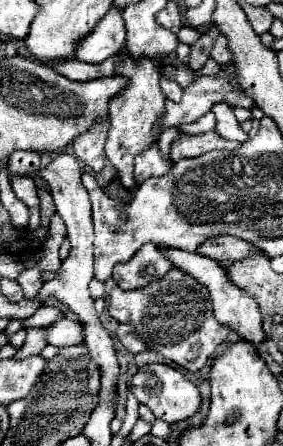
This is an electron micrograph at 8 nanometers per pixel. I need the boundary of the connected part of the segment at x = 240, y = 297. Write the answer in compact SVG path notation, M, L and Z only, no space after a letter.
M162 248L162 254L166 254L166 258L170 258L170 262L176 268L182 268L190 276L198 278L198 282L208 286L210 300L214 304L214 316L216 316L216 320L220 320L220 324L232 328L236 334L240 334L244 340L248 340L252 344L260 344L264 340L262 314L260 314L260 308L258 308L258 302L252 296L248 296L246 292L242 292L238 286L234 286L228 280L224 268L218 262L214 262L214 260L210 260L206 256L194 254L194 252L182 252L182 250L172 250L172 248Z

